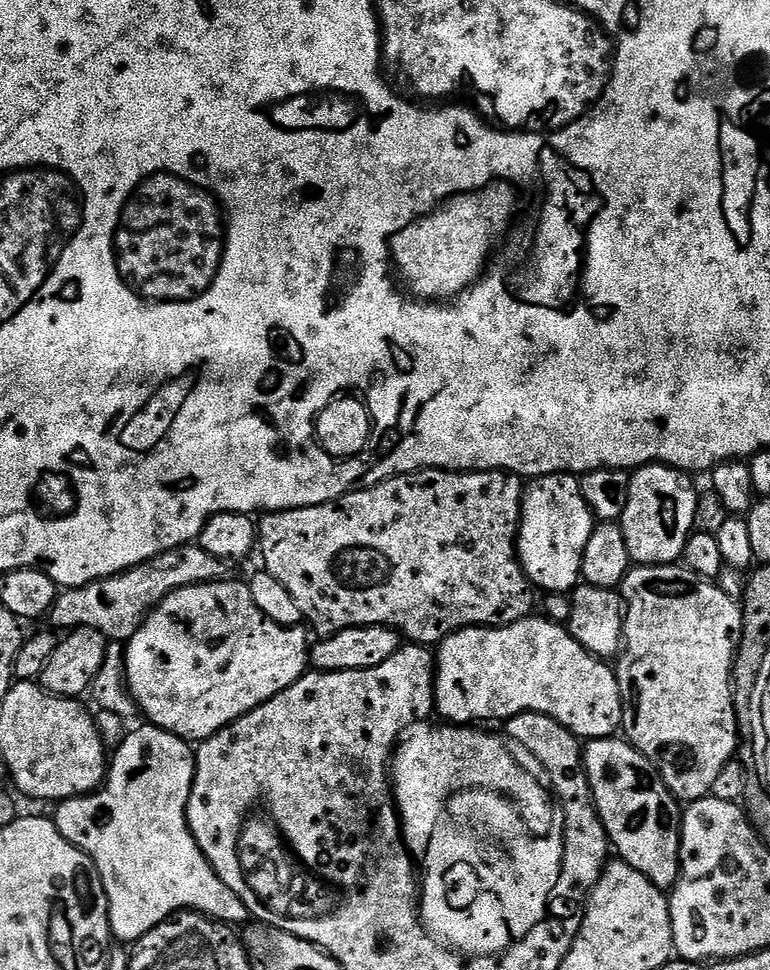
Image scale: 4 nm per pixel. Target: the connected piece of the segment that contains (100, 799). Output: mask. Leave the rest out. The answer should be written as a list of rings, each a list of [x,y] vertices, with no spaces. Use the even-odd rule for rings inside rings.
[[[145,723],[143,727],[134,729],[121,742],[120,749],[113,756],[111,753],[110,763],[106,768],[106,779],[99,790],[87,796],[76,796],[73,800],[61,800],[55,805],[56,829],[62,834],[62,838],[69,840],[71,844],[78,850],[82,850],[94,862],[108,899],[108,924],[111,926],[113,937],[117,941],[126,942],[122,940],[129,940],[129,942],[135,942],[141,940],[147,932],[154,930],[162,922],[166,922],[169,918],[175,916],[177,912],[200,912],[208,919],[215,920],[224,926],[237,926],[236,924],[240,923],[240,925],[243,925],[250,916],[248,907],[242,902],[242,898],[238,898],[238,894],[234,894],[234,890],[230,890],[230,886],[226,886],[226,882],[222,882],[222,878],[218,878],[218,874],[202,854],[198,842],[192,837],[192,831],[188,825],[188,799],[192,789],[192,779],[196,773],[196,754],[193,745],[182,739],[181,736],[175,736],[172,732],[158,728],[154,724]]]

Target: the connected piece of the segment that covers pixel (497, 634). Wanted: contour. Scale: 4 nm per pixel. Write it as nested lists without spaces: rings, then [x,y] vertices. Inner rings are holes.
[[[529,614],[524,617],[523,620],[519,620],[518,622],[514,622],[513,624],[504,624],[500,628],[485,628],[483,626],[479,628],[459,628],[458,631],[450,633],[448,637],[444,640],[440,641],[438,645],[438,651],[434,656],[434,708],[437,713],[441,712],[442,715],[445,716],[445,721],[451,722],[456,726],[468,726],[473,722],[480,722],[476,720],[501,720],[501,722],[507,722],[512,719],[514,716],[520,716],[523,712],[537,712],[538,714],[542,714],[543,716],[549,716],[550,718],[554,718],[560,725],[566,730],[570,730],[572,733],[577,736],[577,738],[583,738],[585,741],[594,740],[594,739],[606,739],[608,737],[615,737],[617,733],[621,731],[624,719],[622,718],[622,698],[620,697],[620,687],[618,686],[618,682],[616,681],[616,673],[614,671],[613,665],[611,663],[605,662],[603,660],[597,660],[595,656],[591,656],[587,650],[585,650],[582,645],[577,642],[577,640],[569,634],[567,627],[563,623],[557,622],[555,619],[545,618],[543,615],[536,616],[537,614]]]

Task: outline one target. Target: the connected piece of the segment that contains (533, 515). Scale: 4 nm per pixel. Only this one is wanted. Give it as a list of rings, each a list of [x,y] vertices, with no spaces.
[[[557,474],[533,479],[525,487],[524,500],[520,503],[520,534],[516,537],[516,551],[520,565],[528,575],[529,585],[536,587],[537,584],[544,594],[571,593],[581,583],[582,558],[593,527],[592,511],[590,506],[586,506],[586,498],[582,498],[580,482],[575,475]]]

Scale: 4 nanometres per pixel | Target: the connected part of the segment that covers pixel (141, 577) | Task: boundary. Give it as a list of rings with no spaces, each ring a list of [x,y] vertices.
[[[185,546],[163,552],[161,556],[147,560],[137,568],[128,568],[117,576],[108,576],[81,588],[61,591],[52,603],[51,627],[56,630],[93,628],[107,636],[109,641],[127,642],[144,623],[144,617],[174,590],[191,584],[208,584],[211,580],[219,580],[225,575],[224,568],[225,561],[206,554],[206,550],[198,546]]]

